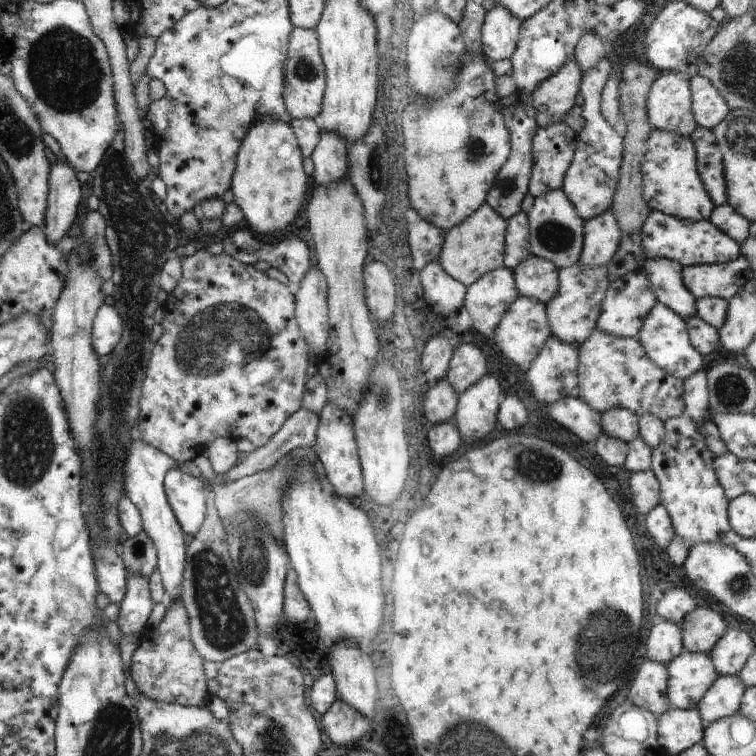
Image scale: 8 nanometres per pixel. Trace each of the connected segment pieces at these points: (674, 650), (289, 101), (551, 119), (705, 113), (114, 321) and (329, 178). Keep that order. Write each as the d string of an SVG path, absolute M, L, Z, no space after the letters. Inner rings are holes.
M660 619L650 628L646 642L648 659L666 665L684 650L681 627Z
M294 27L290 33L286 51L283 99L292 119L315 119L321 113L325 93L325 64L320 51L315 29Z
M568 58L556 74L538 84L538 88L531 93L538 126L546 128L548 124L564 120L564 116L575 105L582 77L583 72L575 58Z
M695 73L690 79L690 90L691 107L700 127L713 129L726 118L730 108L710 80Z
M109 300L97 310L92 329L94 350L103 361L120 342L122 331L123 320Z
M322 129L314 152L311 154L314 163L314 180L318 184L338 184L348 175L348 156L346 140L336 132Z

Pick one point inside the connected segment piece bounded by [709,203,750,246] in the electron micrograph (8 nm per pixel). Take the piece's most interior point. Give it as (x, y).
(725, 218)

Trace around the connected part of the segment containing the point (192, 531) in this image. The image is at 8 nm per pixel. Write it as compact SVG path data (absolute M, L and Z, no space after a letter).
M180 468L170 469L163 483L178 524L188 536L195 537L204 522L210 492L204 478L188 473Z

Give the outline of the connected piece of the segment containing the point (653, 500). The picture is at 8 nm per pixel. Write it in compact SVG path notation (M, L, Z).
M651 470L631 473L629 486L633 496L632 504L642 516L646 516L659 505L659 482Z

